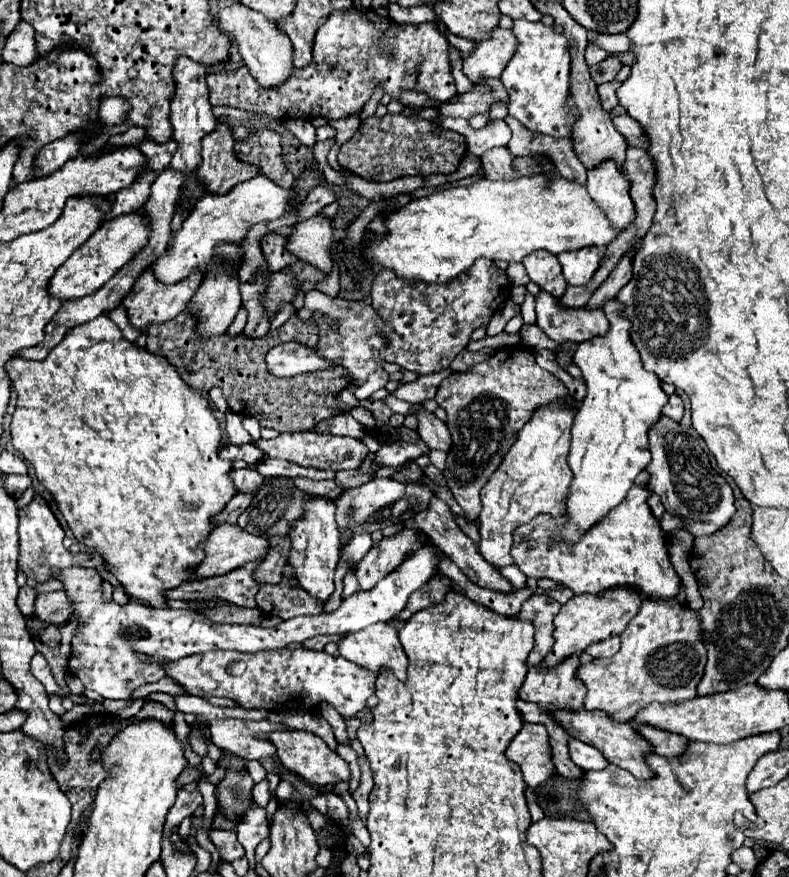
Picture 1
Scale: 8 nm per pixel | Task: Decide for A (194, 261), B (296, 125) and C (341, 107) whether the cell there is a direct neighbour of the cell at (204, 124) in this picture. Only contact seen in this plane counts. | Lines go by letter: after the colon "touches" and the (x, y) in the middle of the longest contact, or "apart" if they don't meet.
A: touches (189, 214)
B: apart
C: touches (209, 90)

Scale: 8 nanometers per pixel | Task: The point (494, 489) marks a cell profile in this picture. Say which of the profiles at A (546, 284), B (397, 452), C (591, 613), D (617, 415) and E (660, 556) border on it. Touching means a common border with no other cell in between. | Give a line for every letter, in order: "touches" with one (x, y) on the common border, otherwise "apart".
A: apart
B: apart
C: apart
D: touches (567, 458)
E: touches (527, 522)

